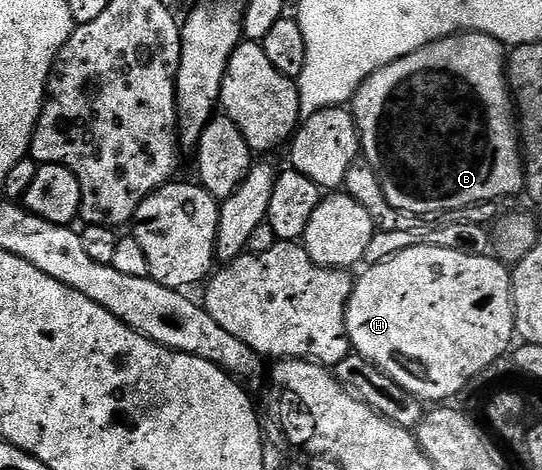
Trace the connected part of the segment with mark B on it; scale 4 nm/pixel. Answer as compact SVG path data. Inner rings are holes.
M463 32L456 36L446 36L432 42L380 70L376 70L358 88L352 101L354 121L358 124L360 152L365 163L378 176L382 184L384 198L398 212L407 212L427 218L441 217L444 212L460 210L480 202L502 202L505 196L514 196L524 188L524 152L520 147L520 132L516 127L516 108L512 103L512 93L508 87L508 52L496 38L482 32Z

